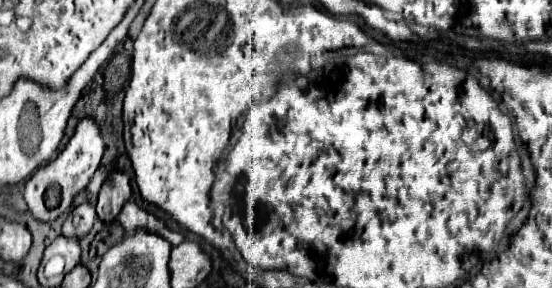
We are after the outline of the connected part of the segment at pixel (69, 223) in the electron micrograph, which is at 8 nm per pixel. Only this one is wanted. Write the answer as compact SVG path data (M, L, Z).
M82 203L66 217L64 227L62 227L62 235L82 239L84 235L90 233L94 221L96 221L96 209L90 203Z

